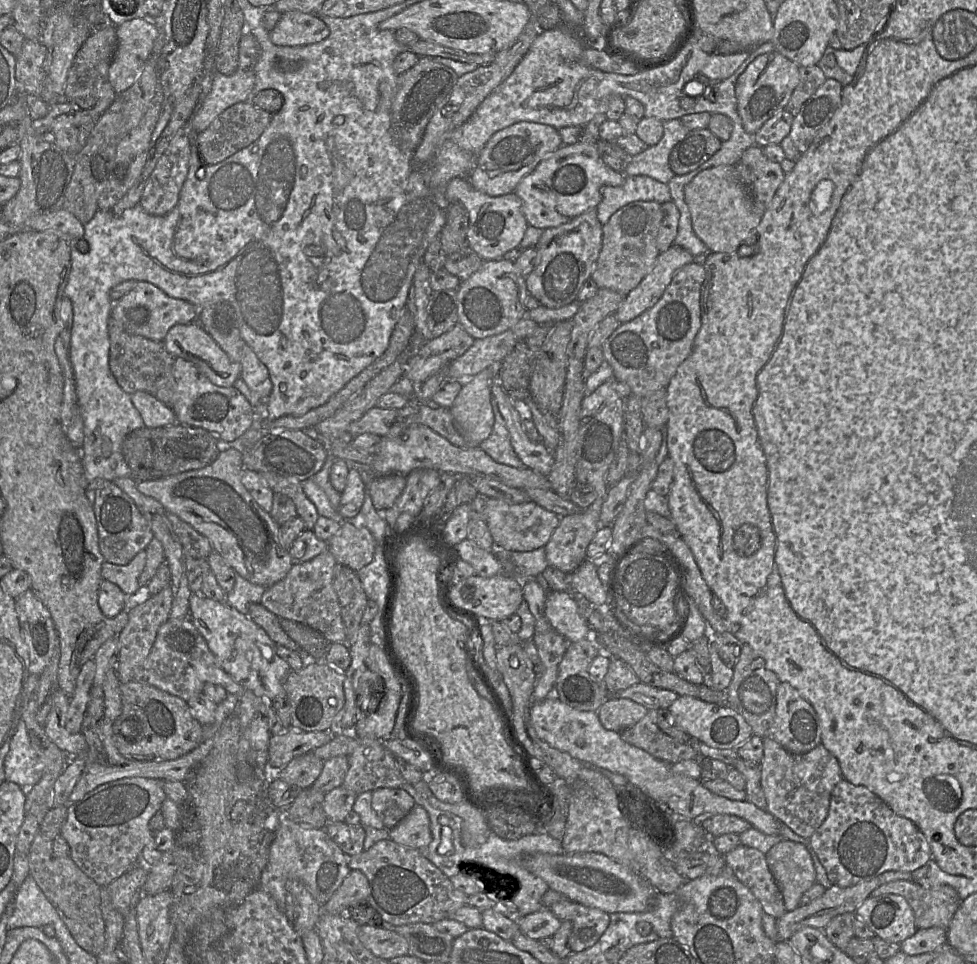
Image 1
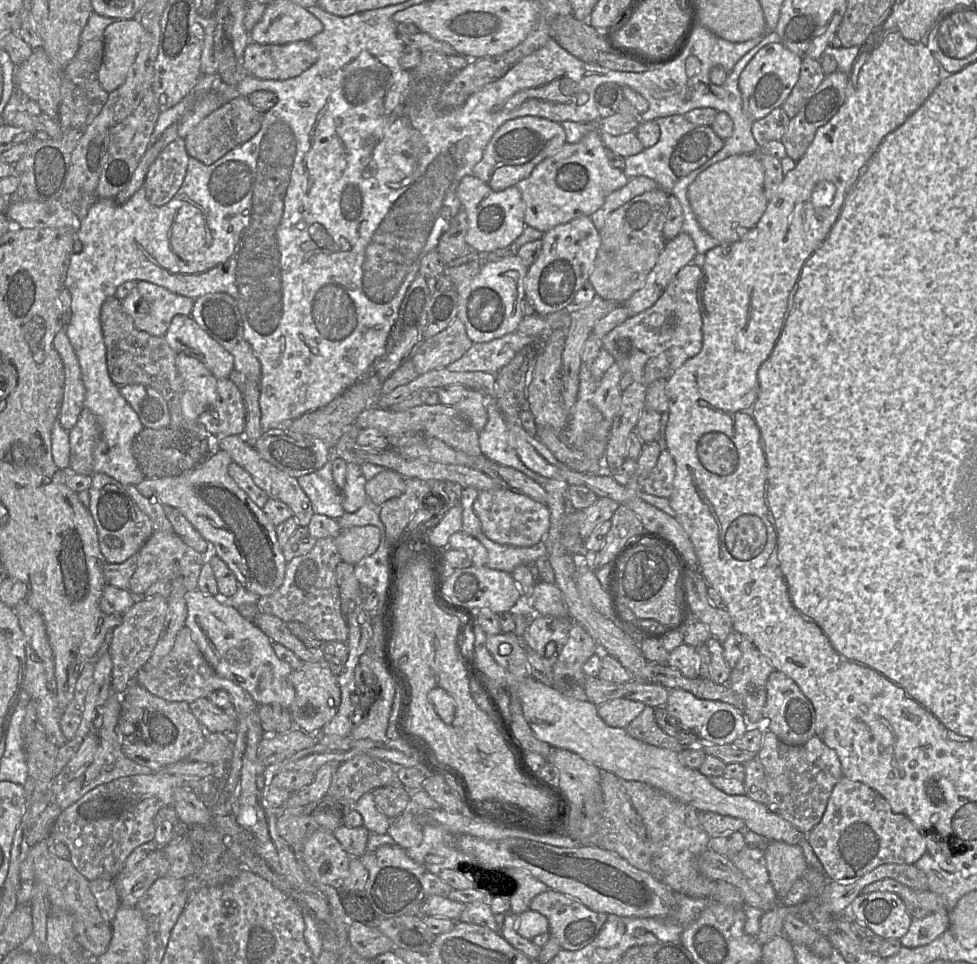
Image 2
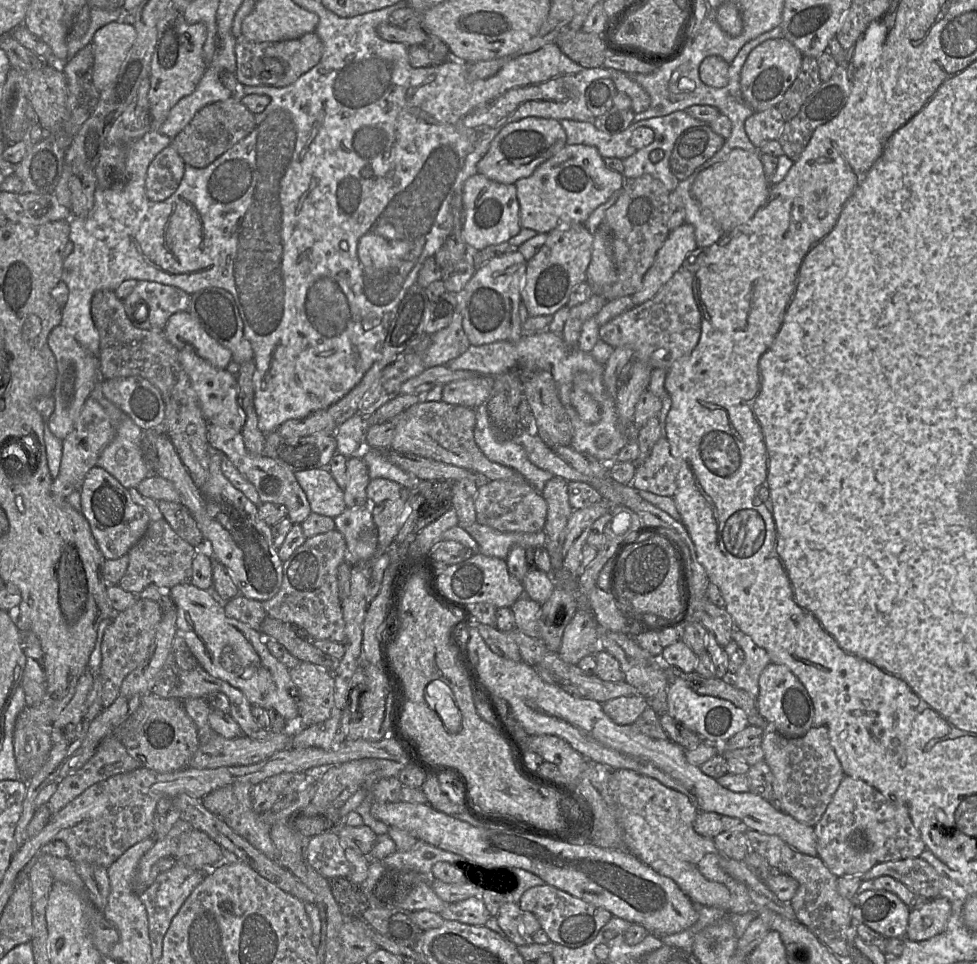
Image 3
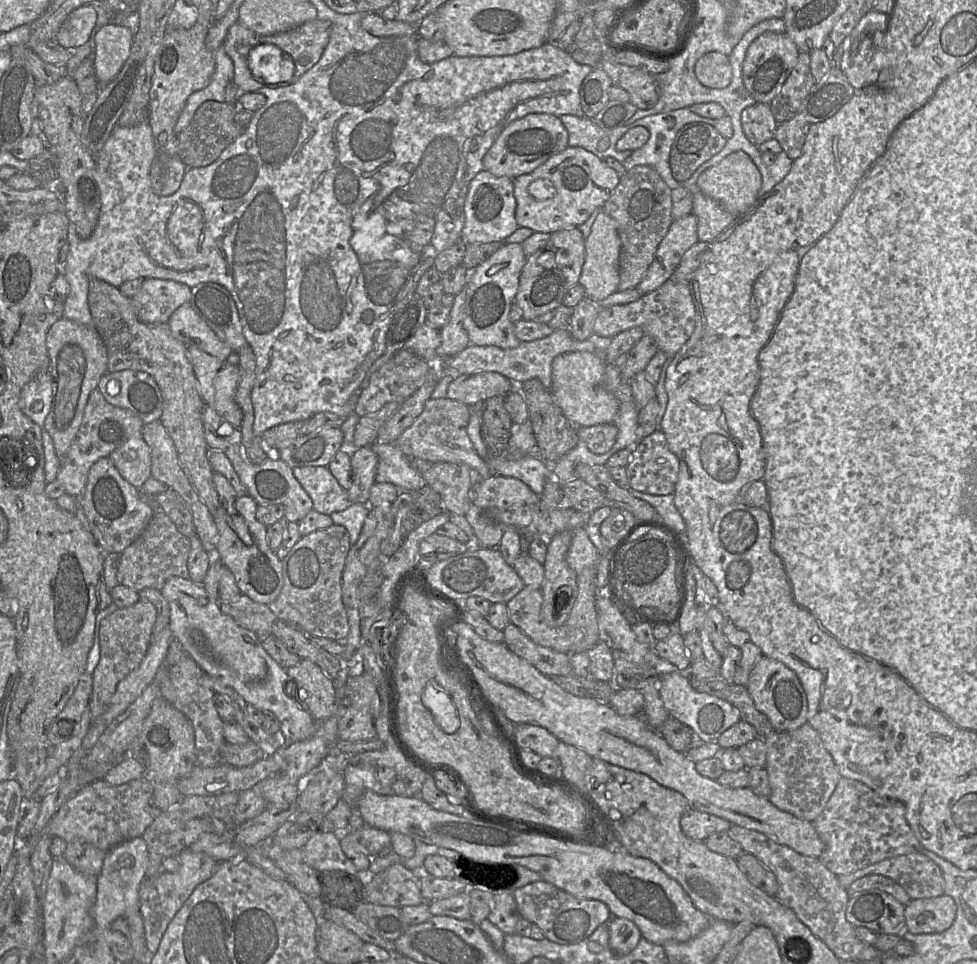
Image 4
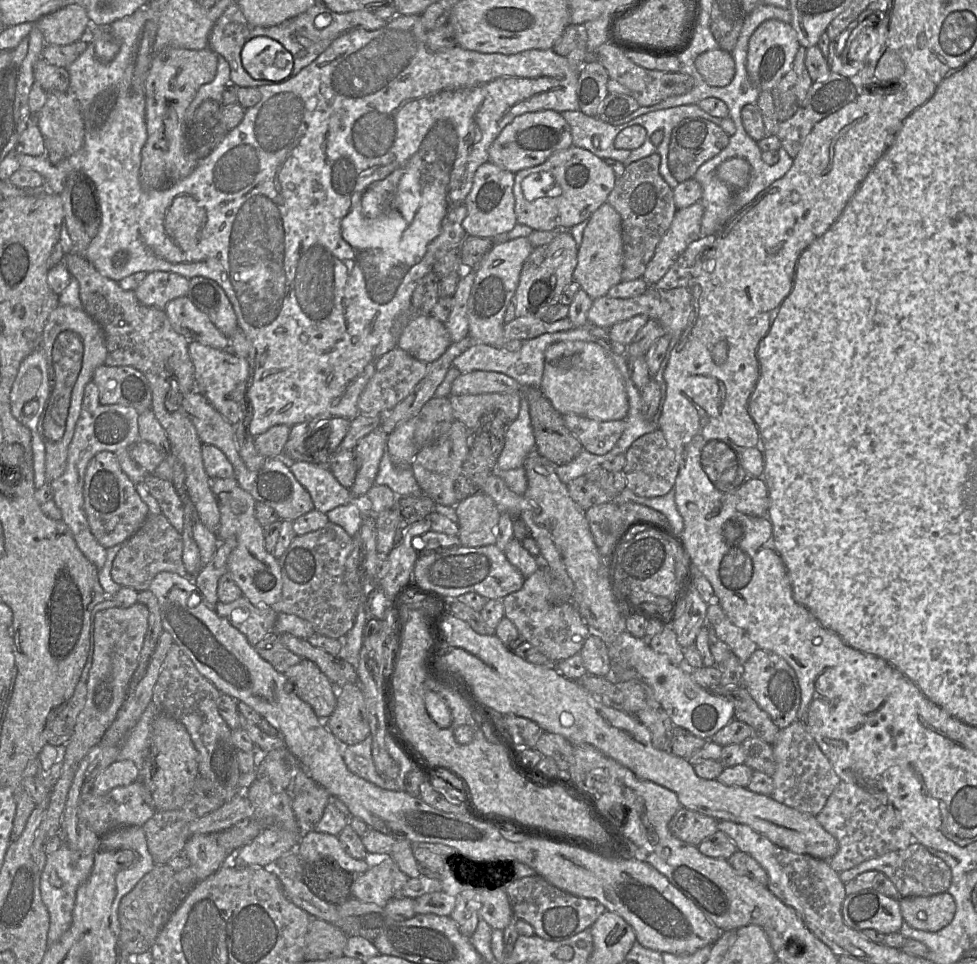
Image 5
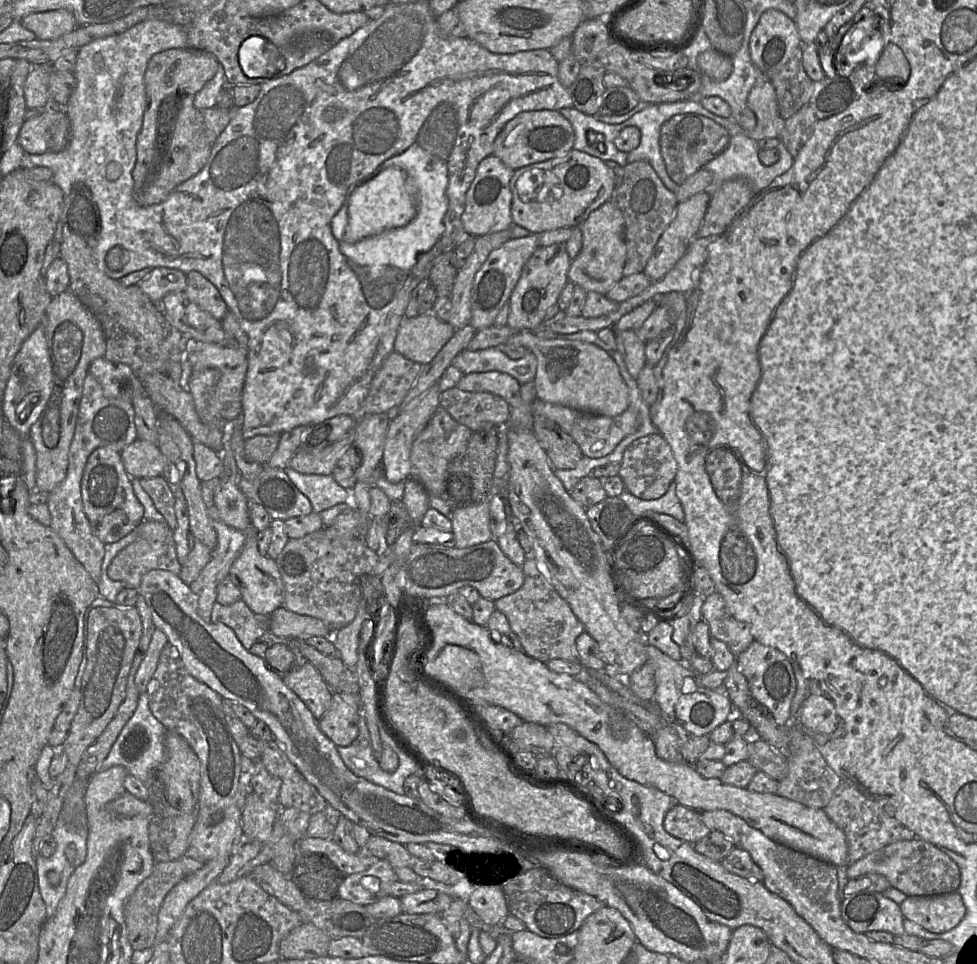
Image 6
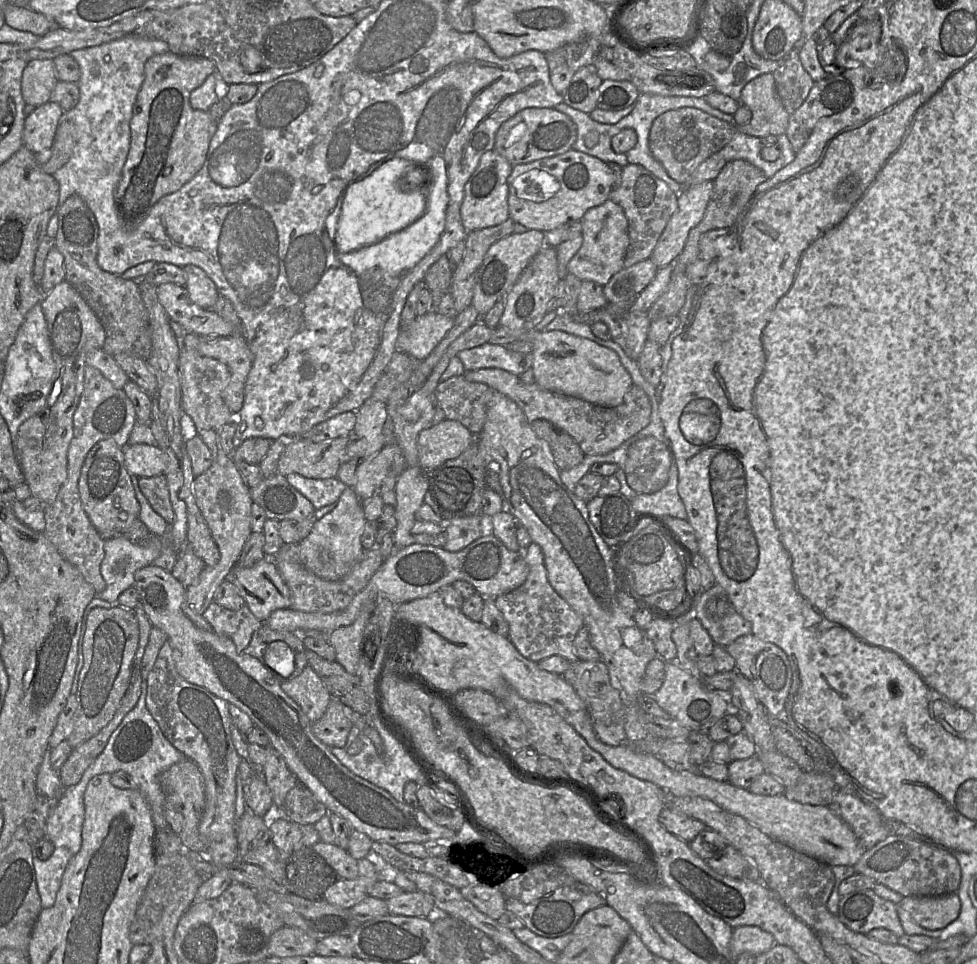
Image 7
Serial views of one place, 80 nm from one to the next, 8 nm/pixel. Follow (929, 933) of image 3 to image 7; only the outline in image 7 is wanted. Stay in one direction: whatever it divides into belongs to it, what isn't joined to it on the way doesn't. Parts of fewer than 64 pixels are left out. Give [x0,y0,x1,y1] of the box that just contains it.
[899,893,961,930]

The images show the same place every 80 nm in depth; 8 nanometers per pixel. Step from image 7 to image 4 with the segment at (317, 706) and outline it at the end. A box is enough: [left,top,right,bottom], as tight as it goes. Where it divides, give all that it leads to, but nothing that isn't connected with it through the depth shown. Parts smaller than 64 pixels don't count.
[286,659,336,720]

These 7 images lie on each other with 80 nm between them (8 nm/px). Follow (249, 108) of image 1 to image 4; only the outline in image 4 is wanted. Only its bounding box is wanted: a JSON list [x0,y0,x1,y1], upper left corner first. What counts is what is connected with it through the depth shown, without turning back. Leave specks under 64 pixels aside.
[177,101,246,168]

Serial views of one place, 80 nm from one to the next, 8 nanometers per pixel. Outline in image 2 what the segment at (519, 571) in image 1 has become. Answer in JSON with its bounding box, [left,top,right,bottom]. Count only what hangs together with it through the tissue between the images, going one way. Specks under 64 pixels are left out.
[475,533,546,573]

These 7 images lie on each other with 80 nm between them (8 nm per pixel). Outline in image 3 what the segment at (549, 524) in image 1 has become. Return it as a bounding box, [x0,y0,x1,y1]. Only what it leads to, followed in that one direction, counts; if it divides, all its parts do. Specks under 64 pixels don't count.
[474,480,548,533]

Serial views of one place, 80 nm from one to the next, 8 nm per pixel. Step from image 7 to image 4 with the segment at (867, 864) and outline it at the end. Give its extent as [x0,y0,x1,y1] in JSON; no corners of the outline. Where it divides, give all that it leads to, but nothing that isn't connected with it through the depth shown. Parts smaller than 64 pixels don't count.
[837,852,945,900]

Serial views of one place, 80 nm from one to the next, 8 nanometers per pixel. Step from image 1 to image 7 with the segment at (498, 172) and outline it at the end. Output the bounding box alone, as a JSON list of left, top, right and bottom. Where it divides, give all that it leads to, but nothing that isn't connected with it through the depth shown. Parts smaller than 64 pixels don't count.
[494,108,577,166]

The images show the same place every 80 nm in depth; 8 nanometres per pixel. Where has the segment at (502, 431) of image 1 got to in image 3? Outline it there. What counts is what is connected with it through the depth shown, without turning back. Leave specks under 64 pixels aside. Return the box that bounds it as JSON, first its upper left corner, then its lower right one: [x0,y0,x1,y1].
[474,404,554,493]

